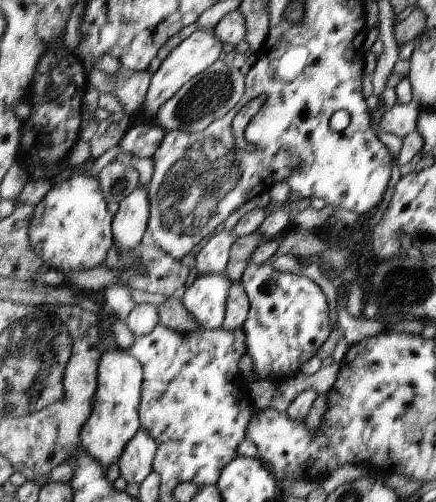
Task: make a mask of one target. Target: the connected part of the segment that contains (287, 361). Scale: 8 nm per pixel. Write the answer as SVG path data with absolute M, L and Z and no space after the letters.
M272 261L260 265L249 263L240 278L249 299L249 312L242 327L247 335L246 355L253 359L253 370L257 377L262 379L268 379L268 375L292 375L292 371L298 371L302 363L316 355L316 351L332 331L328 317L328 301L322 289L302 274L280 272L272 268L271 264Z

